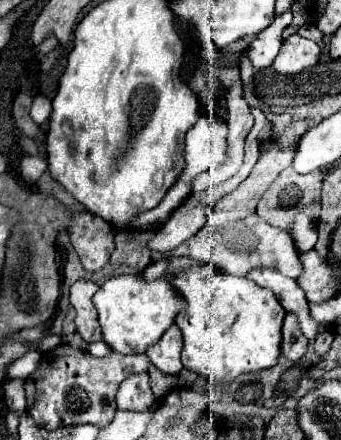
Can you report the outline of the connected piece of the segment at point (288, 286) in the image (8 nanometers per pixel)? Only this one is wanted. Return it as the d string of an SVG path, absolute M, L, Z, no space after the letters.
M254 269L247 275L251 281L255 281L259 287L271 289L275 293L275 297L279 299L279 303L283 305L283 309L287 313L295 313L297 315L297 323L299 329L305 337L315 339L317 331L319 331L319 323L315 323L309 317L309 301L303 293L303 289L297 285L295 279L286 277L274 269L269 269L268 272Z

